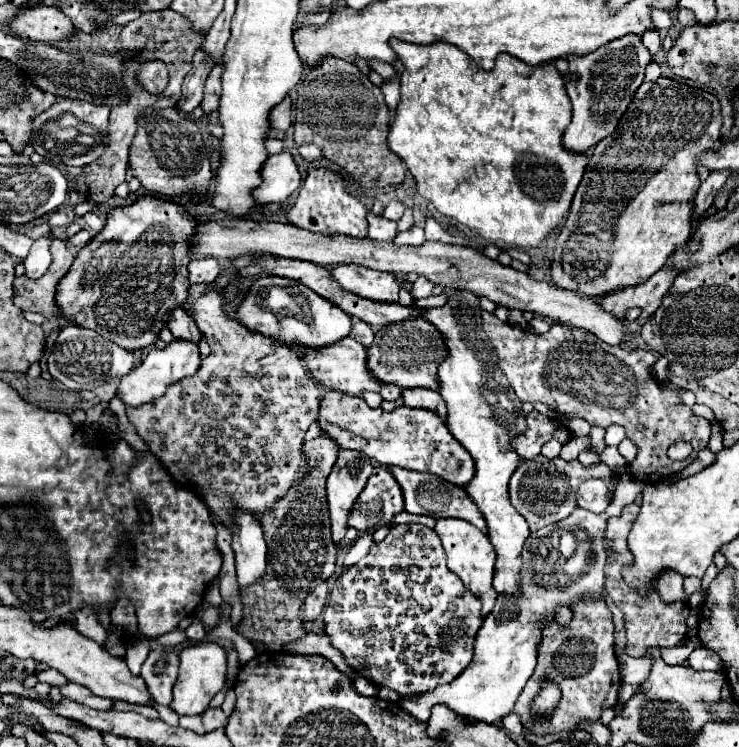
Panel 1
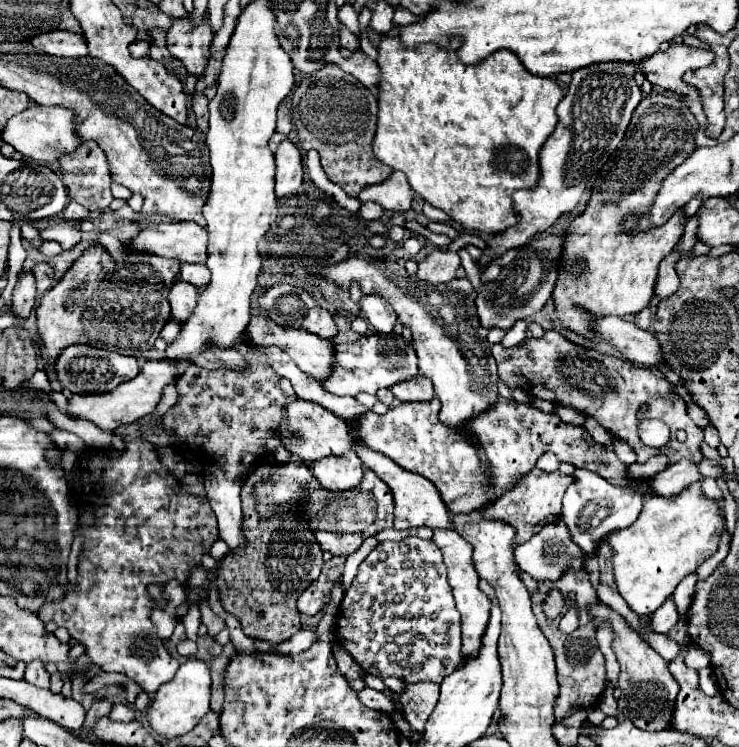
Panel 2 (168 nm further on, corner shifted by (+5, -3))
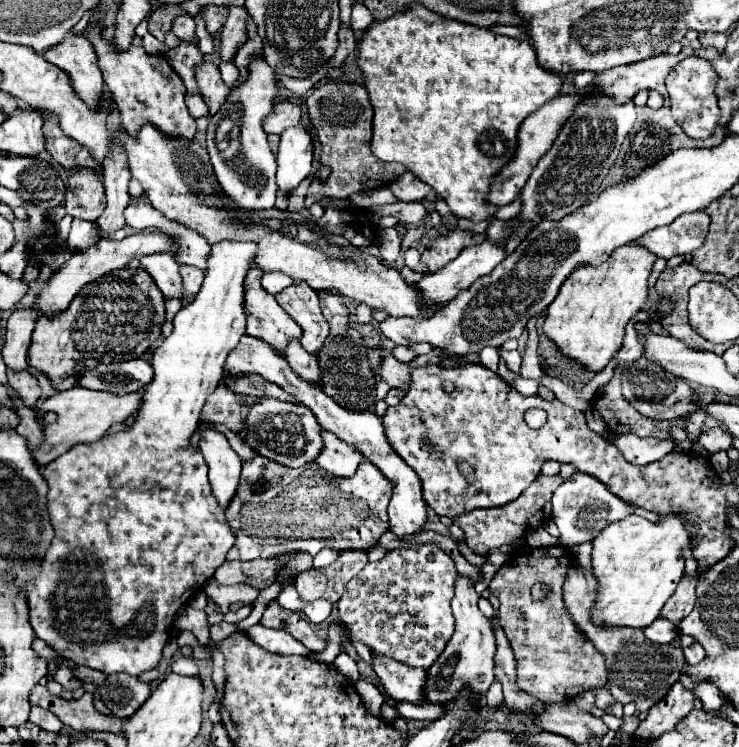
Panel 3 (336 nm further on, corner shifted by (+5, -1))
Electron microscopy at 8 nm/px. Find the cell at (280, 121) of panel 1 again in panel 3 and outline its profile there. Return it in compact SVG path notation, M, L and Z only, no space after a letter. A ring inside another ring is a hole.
M280 101L274 105L272 115L263 122L263 129L267 134L280 135L290 127L296 127L300 123L300 107L290 101Z

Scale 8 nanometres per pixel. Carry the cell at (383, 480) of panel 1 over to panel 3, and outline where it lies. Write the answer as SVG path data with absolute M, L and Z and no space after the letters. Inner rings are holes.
M254 457L252 461L246 461L240 475L238 493L232 499L230 507L226 509L226 519L230 521L230 529L234 529L236 543L228 551L226 559L234 561L252 561L258 557L274 557L280 553L294 553L294 551L306 551L310 555L316 555L324 547L332 547L336 551L342 551L344 547L336 539L354 539L352 549L370 549L372 543L376 543L382 533L388 531L388 503L392 497L392 485L390 481L370 463L364 461L354 477L342 479L332 477L324 469L318 469L318 465L310 463L302 469L290 469L286 465L278 465L270 461L268 457Z

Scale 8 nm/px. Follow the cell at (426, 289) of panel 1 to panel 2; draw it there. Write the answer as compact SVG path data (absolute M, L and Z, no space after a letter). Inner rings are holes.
M440 249L426 255L422 261L418 261L418 279L428 283L446 283L452 277L456 277L456 271L460 269L460 257L456 253L444 253Z

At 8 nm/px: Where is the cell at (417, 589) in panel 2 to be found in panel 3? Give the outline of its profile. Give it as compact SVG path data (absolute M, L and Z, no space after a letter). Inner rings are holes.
M434 543L390 549L380 561L368 563L358 573L358 577L346 585L346 591L338 601L340 619L350 635L370 647L372 653L382 653L384 657L390 657L398 663L428 671L438 655L442 655L454 633L454 615L450 611L450 599L454 597L454 579L456 567L452 557Z

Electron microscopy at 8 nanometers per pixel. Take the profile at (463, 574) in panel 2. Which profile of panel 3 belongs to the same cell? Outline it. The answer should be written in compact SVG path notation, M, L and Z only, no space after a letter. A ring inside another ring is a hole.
M466 575L456 577L456 595L452 599L452 613L456 617L456 631L446 645L446 651L428 671L426 681L426 701L428 703L446 703L458 695L460 689L470 687L476 699L488 691L494 681L494 655L496 655L496 635L490 619L478 609L480 595L474 589L474 581Z

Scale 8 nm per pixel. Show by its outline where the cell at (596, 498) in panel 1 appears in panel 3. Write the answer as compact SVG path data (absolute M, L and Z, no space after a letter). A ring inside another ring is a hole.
M574 473L568 481L562 483L562 487L556 489L554 497L552 497L552 519L560 531L558 537L553 537L542 527L530 531L526 536L526 543L530 547L552 547L552 545L562 545L562 547L576 547L580 543L590 543L602 527L626 519L628 515L642 515L644 509L638 509L626 501L622 501L620 497L616 497L614 493L610 493L610 489L606 489L606 485L602 485L602 481L586 475L586 473Z

